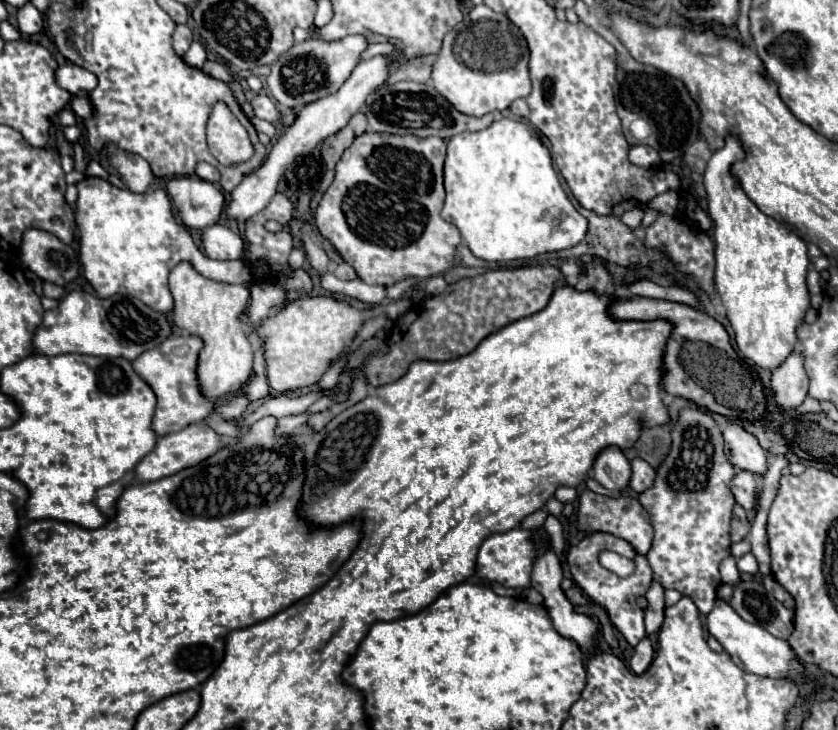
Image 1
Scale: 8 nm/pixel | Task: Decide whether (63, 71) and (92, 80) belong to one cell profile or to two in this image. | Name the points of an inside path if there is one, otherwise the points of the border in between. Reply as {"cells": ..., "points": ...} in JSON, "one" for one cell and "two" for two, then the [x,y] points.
{"cells":"one","points":[[68,81]]}

